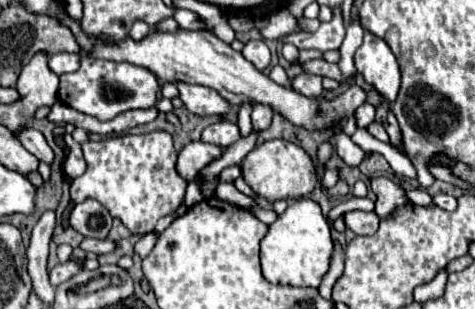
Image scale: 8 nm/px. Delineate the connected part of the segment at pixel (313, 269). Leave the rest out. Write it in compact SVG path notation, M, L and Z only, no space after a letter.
M299 199L293 201L273 225L269 225L269 233L261 241L263 277L275 285L317 289L321 285L321 279L329 271L331 255L333 241L327 217L321 213L321 207L315 201Z

